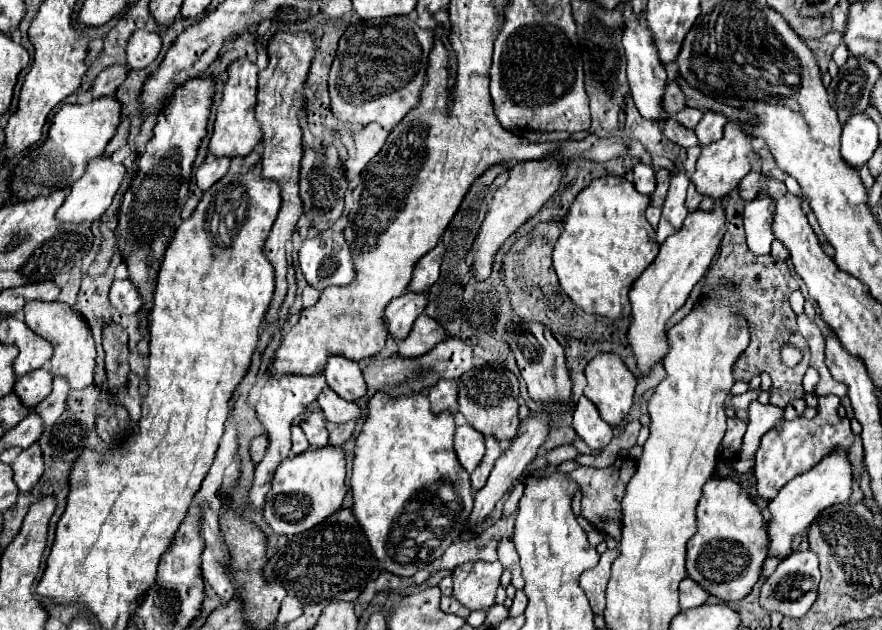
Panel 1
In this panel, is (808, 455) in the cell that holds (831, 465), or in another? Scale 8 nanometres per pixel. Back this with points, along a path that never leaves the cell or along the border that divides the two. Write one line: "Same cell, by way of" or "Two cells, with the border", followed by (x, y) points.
Two cells, with the border (792, 478), (808, 472), (810, 468), (820, 463), (820, 460), (823, 460), (827, 455), (831, 455), (837, 447), (843, 448), (848, 453), (853, 473)

